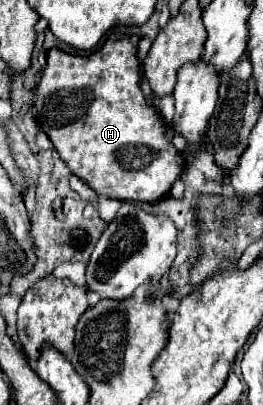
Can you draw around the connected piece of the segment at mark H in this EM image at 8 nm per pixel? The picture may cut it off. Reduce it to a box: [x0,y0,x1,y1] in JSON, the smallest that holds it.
[36,37,186,203]

